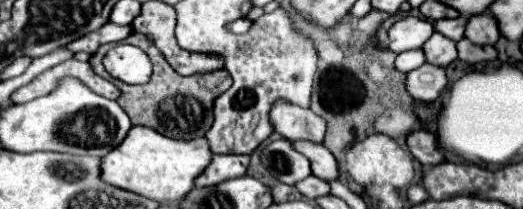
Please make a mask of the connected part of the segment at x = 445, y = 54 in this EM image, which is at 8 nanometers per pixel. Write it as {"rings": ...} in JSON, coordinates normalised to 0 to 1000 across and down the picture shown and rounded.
{"rings":[[[837,148],[811,206],[811,254],[818,301],[834,301],[841,321],[857,321],[876,273],[872,206]]]}

